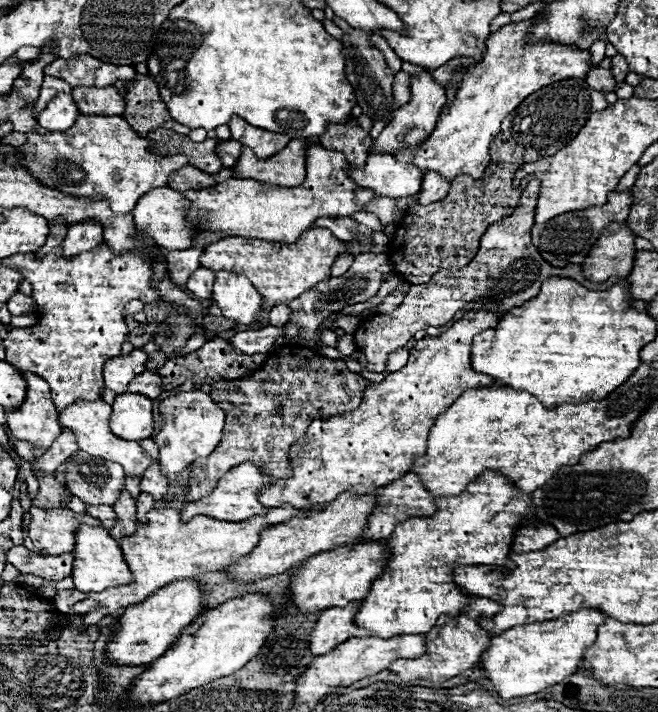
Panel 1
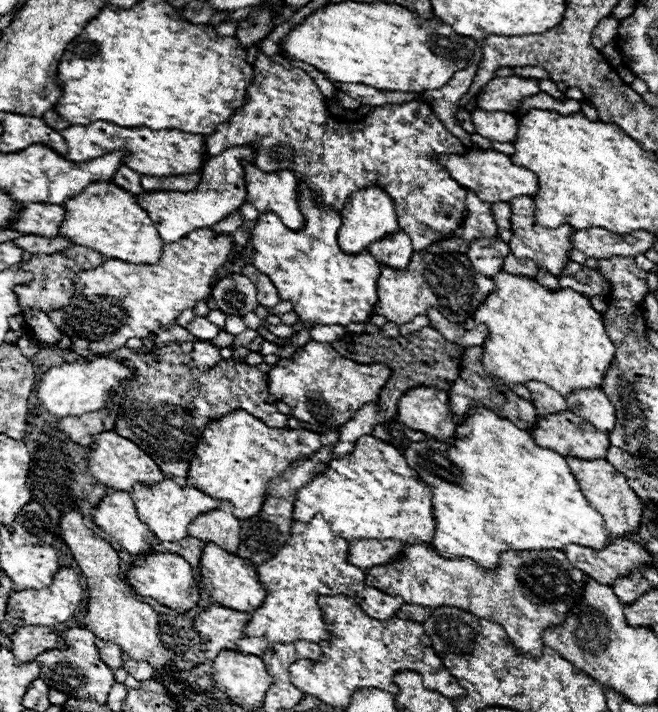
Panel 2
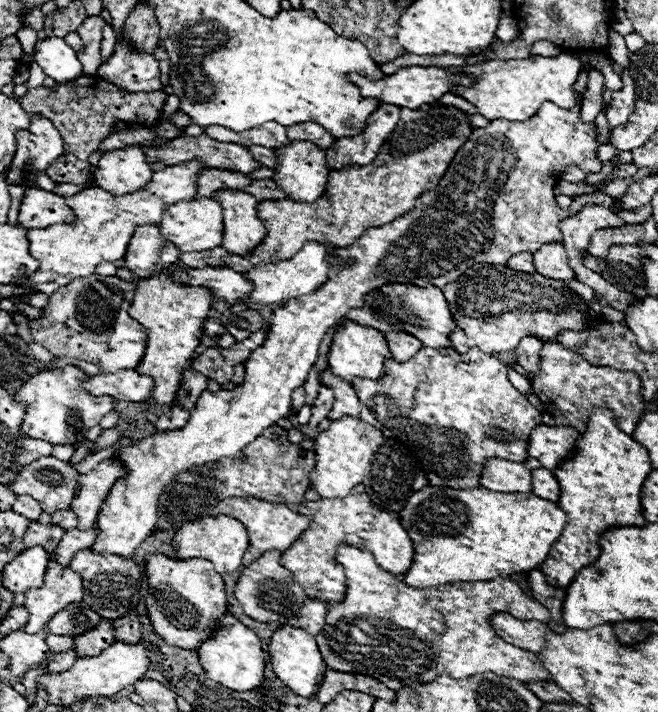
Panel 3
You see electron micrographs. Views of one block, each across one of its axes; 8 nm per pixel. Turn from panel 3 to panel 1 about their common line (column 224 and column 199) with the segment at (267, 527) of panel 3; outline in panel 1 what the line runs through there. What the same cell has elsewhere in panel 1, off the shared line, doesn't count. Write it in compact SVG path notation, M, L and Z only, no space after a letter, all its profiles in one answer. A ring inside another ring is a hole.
M244 462L232 470L228 470L222 480L218 482L218 486L212 490L210 496L204 496L196 502L190 502L186 504L182 510L180 510L180 518L182 520L192 520L192 516L210 516L210 518L216 518L216 520L224 520L224 522L244 522L252 516L266 516L268 514L268 508L264 508L260 502L258 502L258 490L266 484L266 482L274 482L274 478L270 476L264 476L260 474L260 470L252 464L252 462Z

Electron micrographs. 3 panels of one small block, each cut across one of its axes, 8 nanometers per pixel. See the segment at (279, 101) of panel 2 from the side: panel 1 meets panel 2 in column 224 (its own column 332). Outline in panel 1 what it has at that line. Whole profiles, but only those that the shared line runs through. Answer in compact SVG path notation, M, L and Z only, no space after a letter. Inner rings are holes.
M350 116L350 120L346 122L328 124L326 132L320 136L320 144L328 150L342 152L352 166L364 166L372 138L358 126L356 118Z

